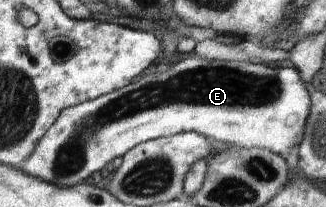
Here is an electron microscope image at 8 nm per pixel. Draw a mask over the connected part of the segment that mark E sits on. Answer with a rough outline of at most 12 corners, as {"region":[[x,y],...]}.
{"region":[[192,54],[64,109],[21,170],[74,187],[194,132],[286,156],[295,67]]}

